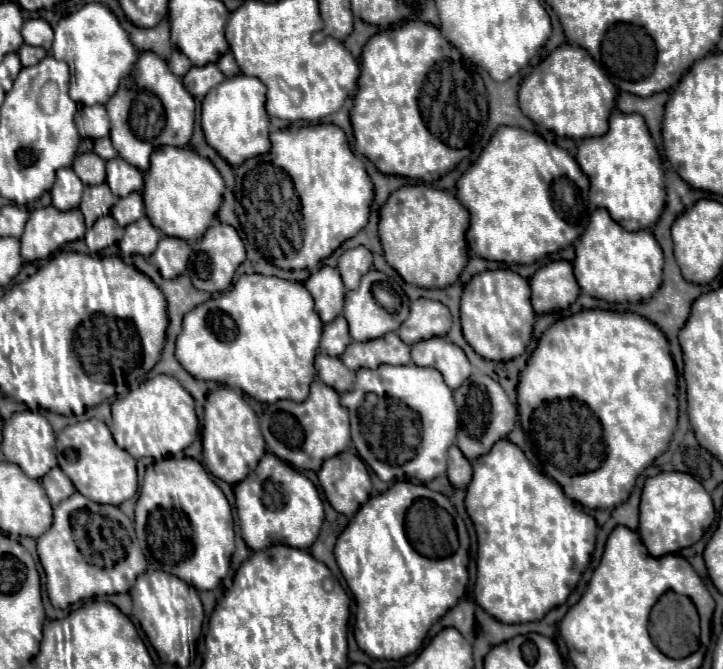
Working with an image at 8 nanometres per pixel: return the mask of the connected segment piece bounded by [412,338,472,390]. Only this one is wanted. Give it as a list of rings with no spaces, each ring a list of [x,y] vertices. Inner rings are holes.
[[[430,338],[414,344],[412,362],[416,366],[436,368],[452,390],[456,390],[470,376],[470,370],[472,370],[462,348],[454,346],[446,338]]]

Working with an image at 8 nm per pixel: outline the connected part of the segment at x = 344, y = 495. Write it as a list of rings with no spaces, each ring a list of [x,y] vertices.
[[[350,452],[328,458],[318,470],[318,480],[330,506],[348,518],[358,512],[372,492],[366,464]]]

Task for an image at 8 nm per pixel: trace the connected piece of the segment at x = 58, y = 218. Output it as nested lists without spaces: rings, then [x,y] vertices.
[[[54,206],[38,208],[30,212],[26,230],[20,238],[22,258],[26,262],[46,260],[60,246],[84,238],[84,232],[84,216],[78,208],[68,212],[60,212]]]

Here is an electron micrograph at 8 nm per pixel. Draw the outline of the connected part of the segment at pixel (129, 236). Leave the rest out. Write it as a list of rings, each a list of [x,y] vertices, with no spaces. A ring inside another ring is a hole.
[[[144,216],[144,218],[126,226],[124,238],[120,240],[118,245],[123,255],[150,256],[156,250],[160,236],[162,236],[160,230],[154,228],[150,224],[150,220]]]

